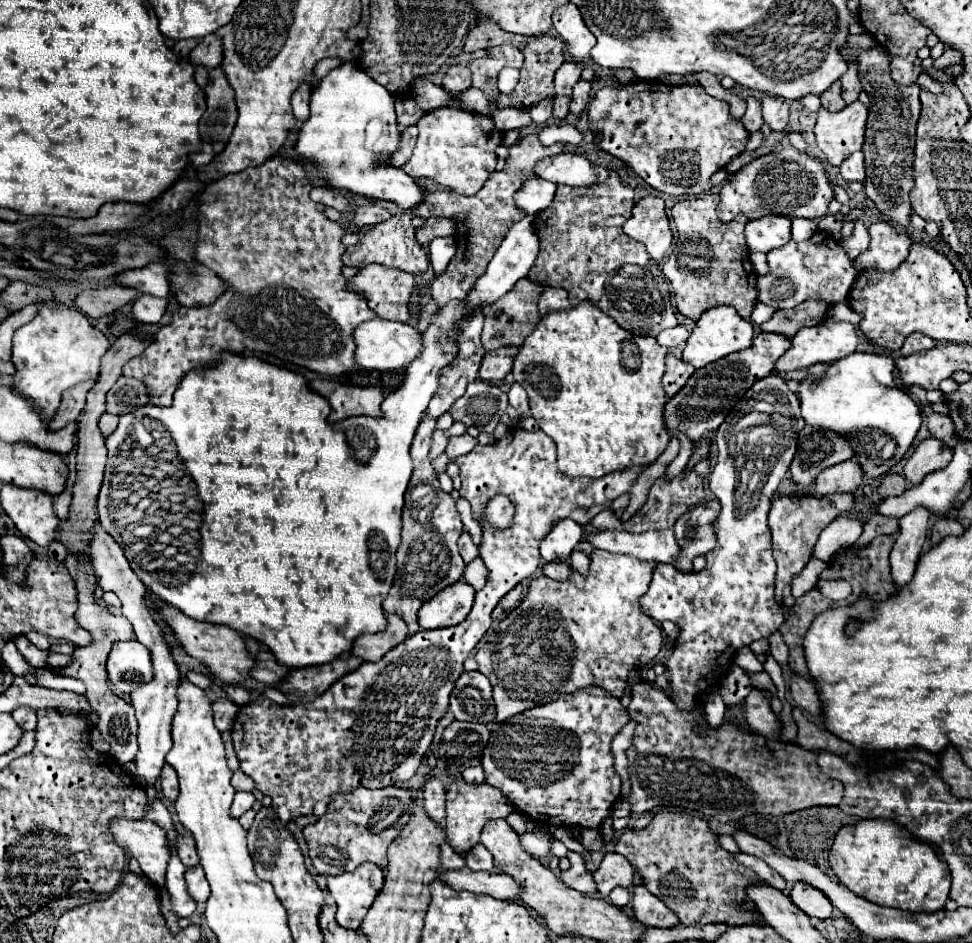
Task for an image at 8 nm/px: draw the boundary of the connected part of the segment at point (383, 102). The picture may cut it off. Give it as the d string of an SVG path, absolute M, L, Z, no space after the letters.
M344 63L314 87L310 117L302 123L294 149L300 157L316 163L318 175L330 187L378 201L394 201L402 209L412 209L422 201L422 189L390 161L378 161L382 153L388 153L386 159L392 159L400 139L402 133L396 123L392 93L356 64Z

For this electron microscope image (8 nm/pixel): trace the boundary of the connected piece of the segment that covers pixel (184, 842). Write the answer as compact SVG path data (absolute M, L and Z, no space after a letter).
M184 833L178 837L178 855L186 867L198 865L198 853L196 853L196 841L190 833Z

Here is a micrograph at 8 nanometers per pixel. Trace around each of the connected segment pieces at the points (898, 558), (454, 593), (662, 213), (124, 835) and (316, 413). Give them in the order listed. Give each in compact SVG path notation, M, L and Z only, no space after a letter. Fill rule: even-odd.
M914 509L900 519L900 533L890 553L890 575L896 589L902 589L912 581L920 551L926 539L926 525L930 513L926 509Z
M458 581L434 595L418 611L418 623L422 629L442 629L462 623L474 601L474 589L466 581Z
M648 195L636 203L632 217L624 223L622 229L630 239L646 245L652 261L662 261L668 247L672 245L669 223L664 199Z
M114 819L110 821L110 833L118 847L122 847L126 853L140 861L142 873L148 875L158 887L162 887L166 877L166 865L170 859L164 829L146 819Z
M524 217L524 219L522 219L522 221L520 221L520 223L516 223L516 225L514 225L514 227L512 227L512 229L510 229L510 231L508 231L508 233L506 233L506 237L504 237L504 241L502 241L502 243L500 243L500 247L498 247L498 249L496 249L496 253L494 253L494 257L492 257L492 259L490 259L490 263L488 263L488 269L486 269L486 273L484 273L484 275L482 275L482 277L480 277L480 279L478 279L478 281L476 281L476 283L474 283L474 291L472 291L472 293L470 293L470 295L468 295L468 299L466 299L466 303L462 303L462 301L450 301L450 303L448 303L448 305L444 305L444 307L442 307L442 309L438 309L438 311L436 311L436 315L434 315L434 317L432 317L432 323L430 323L430 327L428 327L428 329L426 329L426 331L424 331L424 349L422 349L422 355L420 355L420 357L418 357L418 359L414 359L414 361L412 361L412 363L410 363L410 367L408 367L408 369L406 369L406 377L404 377L404 383L402 383L402 385L400 385L400 389L396 389L396 391L394 391L394 393L390 393L390 395L388 395L388 397L386 397L386 399L384 399L384 401L382 401L382 417L360 417L360 419L344 419L344 423L328 423L328 415L330 415L330 403L328 403L328 401L324 401L324 399L322 399L322 395L318 395L318 393L314 393L314 391L312 391L312 389L310 389L310 385L308 385L308 381L306 381L306 379L304 379L304 377L302 377L302 375L300 375L300 373L296 373L296 371L290 371L290 369L284 369L284 367L278 367L278 365L272 365L272 363L266 363L266 361L262 361L262 359L258 359L258 357L244 357L244 355L238 355L238 353L228 353L228 355L226 355L226 353L220 353L220 355L218 355L218 361L216 361L216 363L214 363L214 365L212 365L212 367L206 367L206 369L192 369L192 371L190 371L190 373L186 373L186 377L184 377L184 379L182 379L182 381L180 381L180 385L178 385L178 389L176 389L176 393L174 393L174 403L172 403L172 405L170 405L170 407L154 407L154 405L144 405L144 407L142 407L142 409L136 409L136 411L134 411L134 413L128 413L128 415L126 415L126 427L128 427L128 429L130 429L130 425L132 425L132 423L134 423L134 425L132 425L132 429L130 429L130 431L128 431L128 429L126 429L126 433L130 433L130 435L128 435L128 437L126 437L126 435L124 435L124 433L122 433L122 431L118 431L118 429L116 429L116 431L114 431L114 433L112 433L112 435L110 435L110 437L108 437L108 439L106 439L106 449L108 449L108 453L116 453L116 451L118 451L118 449L120 449L120 463L118 463L118 465L116 465L116 469L118 469L118 475L120 475L120 477L104 477L104 483L102 483L102 489L100 489L100 493L98 493L98 519L100 519L100 523L102 523L102 527L104 527L104 529L106 529L106 531L108 531L108 533L110 533L110 535L112 535L112 537L114 537L114 539L116 539L116 543L118 543L118 545L120 545L120 547L122 547L122 551L124 551L124 555L126 555L126 557L128 557L128 561L130 561L130 567L132 567L132 571L134 571L134 573L136 573L136 575L138 575L138 577L140 577L140 581L142 581L142 583L144 583L144 585L146 585L146 587L148 587L148 589L150 589L150 591L152 591L152 593L154 593L154 595L158 595L158 597L160 597L160 599L164 599L164 601L166 601L166 603L170 603L170 605L174 605L174 607L178 607L178 609L180 609L180 611L182 611L182 613L186 613L186 615L188 615L188 617L192 617L192 619L198 619L198 621L206 621L206 623L218 623L218 625L220 625L220 623L222 623L222 625L228 625L228 627L232 627L232 629L236 629L236 631L238 631L238 633L244 633L244 635L250 635L250 637L254 637L254 639L258 639L258 641L262 641L262 643L266 643L266 645L268 645L268 647L270 647L270 649L272 649L272 651L274 651L274 655L276 655L276 659L278 659L278 663L282 663L282 665L288 665L288 667L308 667L308 665L322 665L322 663L328 663L328 661L334 661L334 659L336 659L336 657L340 657L340 655L342 655L342 653L346 653L346 651L350 651L350 647L352 647L352 643L354 643L354 639L356 639L356 637L358 637L358 635L362 635L362 633L378 633L378 631L382 631L382 629L384 629L384 627L386 627L386 617L384 617L384 611L382 611L382 601L384 601L384 599L386 599L386 595L388 595L388 589L390 589L390 587L392 587L392 579L394 579L394 573L396 573L396 557L394 557L394 553L396 553L396 549L398 549L398 543L400 543L400 529L402 529L402 521L400 521L400 513L402 513L402 507L404 507L404 491L406 491L406 487L408 487L408 481L410 481L410 473L412 473L412 461L410 461L410 443L412 443L412 439L414 439L414 433L416 433L416 427L418 427L418 423L420 423L420 419L422 419L422 415L424 415L424 411L426 411L426 407L428 407L428 401L430 401L430 397L432 397L432 395L434 395L434 391L436 391L436 389L438 389L438 371L440 371L440 369L442 369L442 367L444 367L444 365L448 365L448 363L450 363L450 361L452 361L452 359L454 359L454 355L456 355L456 351L458 351L458 347L456 347L456 325L458 325L458 323L460 323L460 321L462 321L462 319L464 319L464 317L466 317L466 315L470 315L470 313L472 313L472 311L474 311L474 309L476 309L476 307L488 307L488 305L492 305L492 303L494 303L494 301L496 301L496 299L500 299L500 297L502 297L502 295L504 295L504 293L508 293L508 291L510 291L510 289L512 289L512 287L514 287L514 283L516 283L516 281L518 281L518 279L522 279L522 277L526 277L526 275L528 275L528 271L530 271L530 267L532 267L532 265L534 265L534 261L536 261L536 257L538 257L538 251L540 251L540 241L538 241L538 235L536 235L536 233L534 233L534 217ZM170 475L180 475L180 477L184 477L184 475L186 475L186 477L188 477L188 479L186 479L186 483L196 483L196 485L198 485L198 487L196 487L196 485L186 485L186 493L184 493L184 495L186 495L186 497L188 497L188 495L196 495L196 497L192 497L192 499L198 499L198 493L200 493L200 499L202 499L202 503L204 503L204 525L202 525L202 526L201 526L201 528L200 528L200 529L199 529L199 533L200 533L200 541L199 541L199 545L198 545L198 549L182 549L182 547L174 547L174 545L152 545L152 543L146 543L146 541L144 541L144 539L136 539L136 535L132 535L132 533L130 533L130 531L132 531L132 527L134 527L134 525L130 525L130 527L128 527L128 525L116 525L116 521L114 521L114 519L112 519L112 515L110 515L110 495L112 495L112 491L114 491L114 487L112 487L112 485L114 485L114 483L112 483L112 481L114 481L114 479L118 479L118 481L120 481L120 483L122 483L122 487L120 487L120 489L116 489L116 491L114 491L114 497L116 497L116 499L114 499L114 501L120 501L120 499L128 499L128 497L130 497L130 495L132 495L132 493L136 493L136 491L138 491L138 489L142 489L142 487L144 487L144 483L146 483L146 481L148 481L148 479L166 479L166 477L170 477Z

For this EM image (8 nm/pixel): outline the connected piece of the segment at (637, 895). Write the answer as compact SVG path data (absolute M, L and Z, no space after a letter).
M638 885L634 889L632 911L634 911L636 921L640 921L642 925L650 925L650 927L674 927L674 925L678 925L676 913L672 909L668 909L660 899L654 899L652 893L644 885Z

